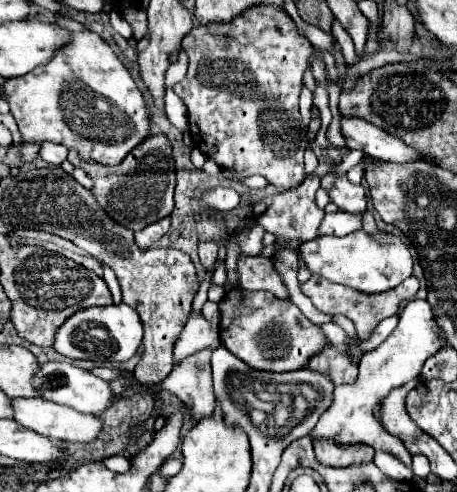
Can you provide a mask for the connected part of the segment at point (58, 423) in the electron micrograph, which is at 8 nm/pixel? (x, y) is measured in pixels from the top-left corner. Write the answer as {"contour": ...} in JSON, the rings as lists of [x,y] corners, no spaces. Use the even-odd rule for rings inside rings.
{"contour":[[[41,397],[39,399],[11,399],[11,405],[15,411],[17,423],[21,423],[23,427],[33,429],[49,439],[67,441],[67,443],[93,443],[103,429],[103,421],[97,415],[85,415],[85,413],[79,413],[65,405],[41,399]]]}

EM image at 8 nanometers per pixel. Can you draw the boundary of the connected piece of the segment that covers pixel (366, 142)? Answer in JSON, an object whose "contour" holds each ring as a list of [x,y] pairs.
{"contour":[[[341,119],[341,131],[349,149],[361,149],[381,161],[391,163],[411,163],[411,161],[433,161],[431,157],[409,149],[401,139],[391,137],[387,131],[369,125],[363,119]]]}

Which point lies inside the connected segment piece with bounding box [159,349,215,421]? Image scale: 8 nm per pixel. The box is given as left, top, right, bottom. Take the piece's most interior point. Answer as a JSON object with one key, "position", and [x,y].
{"position":[190,380]}

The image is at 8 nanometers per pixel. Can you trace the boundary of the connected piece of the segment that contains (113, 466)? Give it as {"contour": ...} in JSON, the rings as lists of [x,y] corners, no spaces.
{"contour":[[[115,455],[115,457],[109,457],[103,461],[103,465],[111,471],[117,471],[117,473],[127,473],[131,469],[131,461],[123,455]]]}

